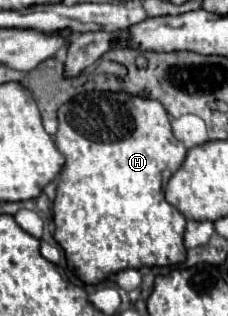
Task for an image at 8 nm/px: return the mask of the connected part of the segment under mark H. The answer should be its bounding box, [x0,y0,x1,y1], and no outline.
[54,91,186,285]

